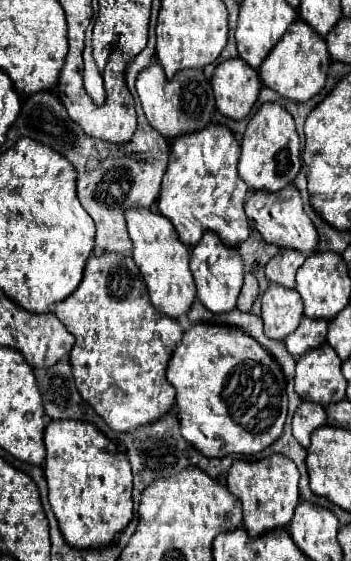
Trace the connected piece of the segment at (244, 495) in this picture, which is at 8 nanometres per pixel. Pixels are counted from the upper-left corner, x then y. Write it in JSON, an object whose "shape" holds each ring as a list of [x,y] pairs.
{"shape":[[[270,455],[260,461],[234,461],[226,485],[242,501],[244,513],[244,529],[248,535],[264,535],[268,531],[286,527],[294,515],[298,505],[298,469],[296,465],[284,455]]]}

